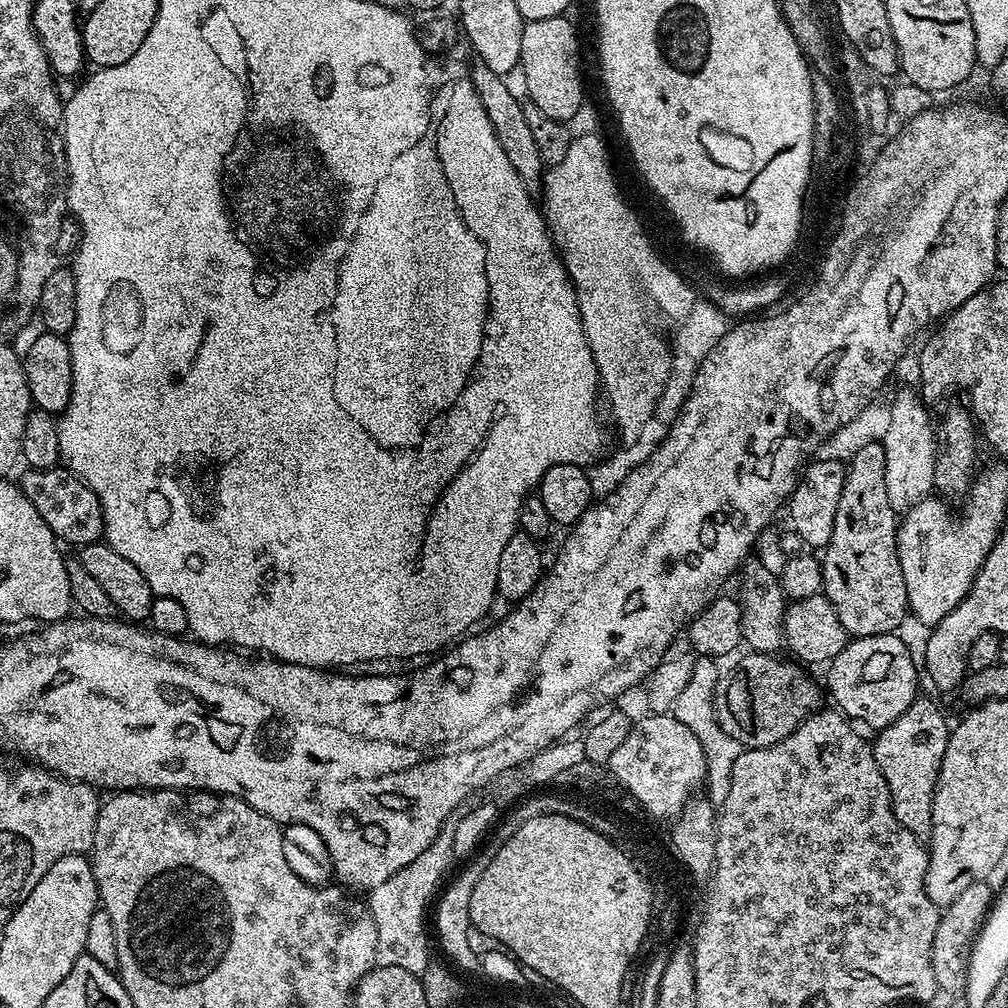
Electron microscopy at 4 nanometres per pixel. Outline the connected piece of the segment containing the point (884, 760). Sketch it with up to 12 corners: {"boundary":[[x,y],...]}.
{"boundary":[[920,694],[872,753],[898,822],[932,834],[949,735]]}

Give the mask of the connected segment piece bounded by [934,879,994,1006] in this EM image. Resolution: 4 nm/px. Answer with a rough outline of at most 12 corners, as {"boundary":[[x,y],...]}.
{"boundary":[[987,879],[940,914],[934,942],[942,992],[965,1003],[968,960],[994,903]]}

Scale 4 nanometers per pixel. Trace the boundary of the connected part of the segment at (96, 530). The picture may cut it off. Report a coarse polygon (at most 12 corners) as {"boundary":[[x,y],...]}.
{"boundary":[[67,467],[18,479],[57,541],[104,535],[98,498]]}

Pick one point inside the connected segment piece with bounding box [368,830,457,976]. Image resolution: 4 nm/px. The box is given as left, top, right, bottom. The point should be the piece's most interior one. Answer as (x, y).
(398, 907)

